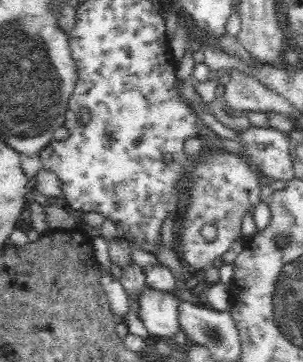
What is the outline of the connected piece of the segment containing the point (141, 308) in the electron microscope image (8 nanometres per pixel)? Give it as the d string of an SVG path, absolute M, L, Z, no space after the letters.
M144 284L137 302L137 313L149 335L171 341L181 327L177 296L173 292L158 291Z

